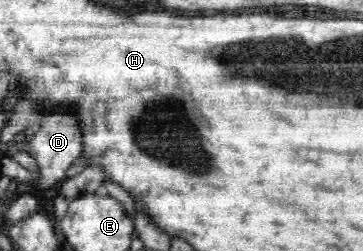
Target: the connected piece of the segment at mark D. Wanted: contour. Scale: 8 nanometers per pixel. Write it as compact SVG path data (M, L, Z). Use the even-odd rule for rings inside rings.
M56 116L46 117L44 121L38 124L35 134L29 142L29 154L32 154L40 166L40 180L38 188L50 188L54 186L60 178L66 177L68 168L72 166L74 160L78 158L79 151L82 151L82 136L79 132L77 120L73 116Z

